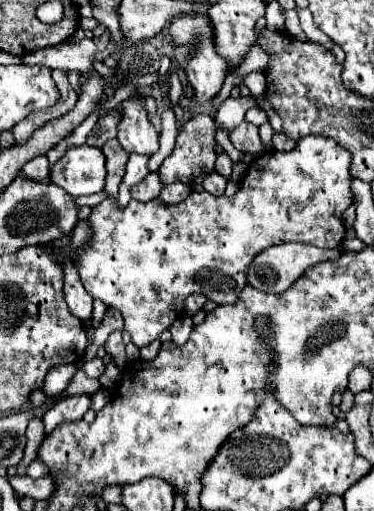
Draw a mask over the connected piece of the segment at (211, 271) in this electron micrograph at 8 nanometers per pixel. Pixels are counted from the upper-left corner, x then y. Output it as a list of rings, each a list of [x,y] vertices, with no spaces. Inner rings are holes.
[[[308,135],[308,137],[302,137],[296,145],[294,151],[290,153],[284,153],[284,151],[272,151],[268,155],[258,155],[252,163],[250,163],[250,171],[246,173],[244,181],[242,181],[242,187],[236,195],[232,197],[214,197],[210,193],[198,193],[198,191],[192,191],[188,195],[188,199],[184,199],[182,203],[178,205],[166,205],[162,203],[160,199],[152,199],[148,203],[142,203],[142,201],[136,201],[132,199],[126,207],[120,207],[118,205],[118,199],[104,199],[100,205],[94,207],[92,215],[88,217],[90,225],[92,225],[92,241],[90,245],[78,255],[76,259],[76,265],[78,265],[78,273],[80,273],[80,279],[86,287],[86,291],[94,297],[94,299],[102,299],[106,305],[110,305],[112,309],[118,309],[124,317],[124,329],[130,333],[132,341],[136,347],[146,347],[148,343],[152,343],[154,339],[160,337],[160,333],[164,329],[168,329],[176,319],[178,315],[182,313],[182,303],[188,295],[192,293],[204,293],[208,299],[212,299],[214,303],[218,305],[230,305],[230,303],[236,303],[238,301],[238,295],[240,291],[244,289],[246,285],[246,271],[248,271],[248,265],[252,263],[252,259],[272,247],[272,245],[280,245],[280,243],[288,243],[288,241],[300,241],[300,243],[310,243],[310,245],[316,245],[316,247],[340,247],[342,239],[344,239],[344,223],[342,223],[342,213],[348,209],[348,205],[352,203],[352,193],[350,193],[350,171],[348,171],[348,165],[350,165],[350,153],[340,147],[336,141],[330,141],[328,137],[318,137],[318,135]]]

